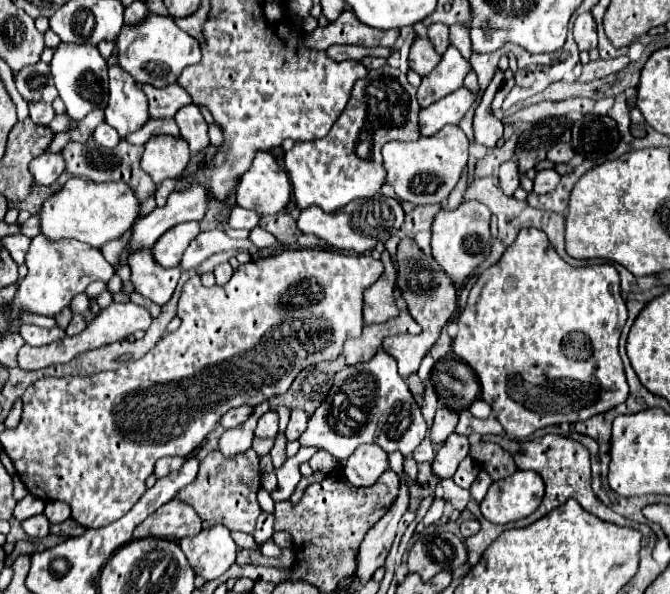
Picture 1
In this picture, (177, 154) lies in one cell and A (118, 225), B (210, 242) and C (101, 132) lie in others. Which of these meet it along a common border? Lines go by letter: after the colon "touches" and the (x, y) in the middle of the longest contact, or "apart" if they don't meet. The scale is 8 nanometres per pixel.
A: apart
B: apart
C: apart

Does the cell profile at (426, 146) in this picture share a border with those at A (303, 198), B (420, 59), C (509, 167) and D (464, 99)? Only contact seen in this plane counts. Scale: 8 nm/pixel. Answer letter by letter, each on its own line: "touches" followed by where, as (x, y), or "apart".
A: touches (382, 155)
B: apart
C: apart
D: touches (440, 129)

